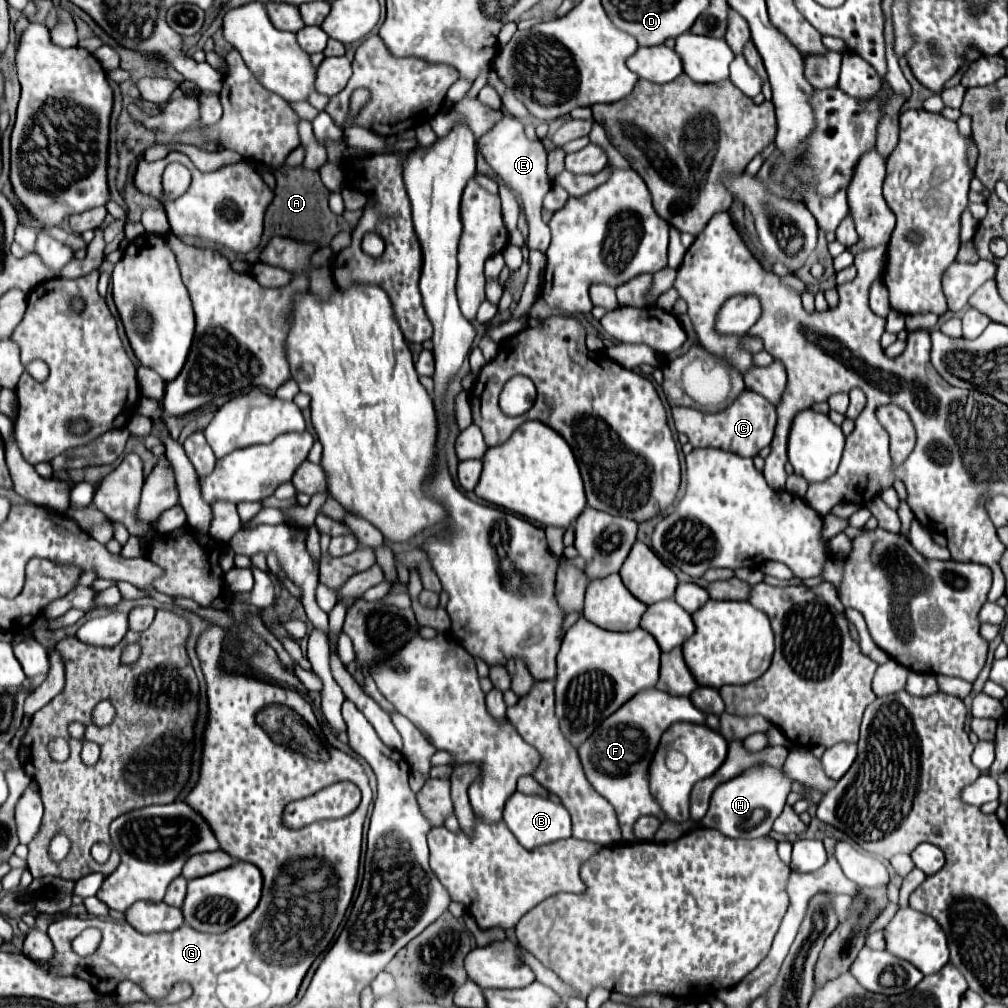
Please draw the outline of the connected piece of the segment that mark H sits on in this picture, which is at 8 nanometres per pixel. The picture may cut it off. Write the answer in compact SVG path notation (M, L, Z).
M752 767L750 771L744 771L742 775L716 787L710 799L710 809L700 823L704 827L718 829L726 837L742 837L742 839L766 837L770 835L774 819L782 813L786 805L790 785L792 781L782 773L782 769Z

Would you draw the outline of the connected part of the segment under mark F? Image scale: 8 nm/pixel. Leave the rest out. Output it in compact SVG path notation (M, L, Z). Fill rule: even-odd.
M644 689L636 693L628 703L624 703L616 715L604 719L604 723L600 723L600 727L596 727L596 731L578 747L586 779L614 807L624 841L636 841L632 835L632 825L642 815L654 815L662 823L670 821L650 793L652 757L658 749L660 737L670 725L678 721L704 723L704 719L706 715L694 707L690 697L672 697L660 689Z

